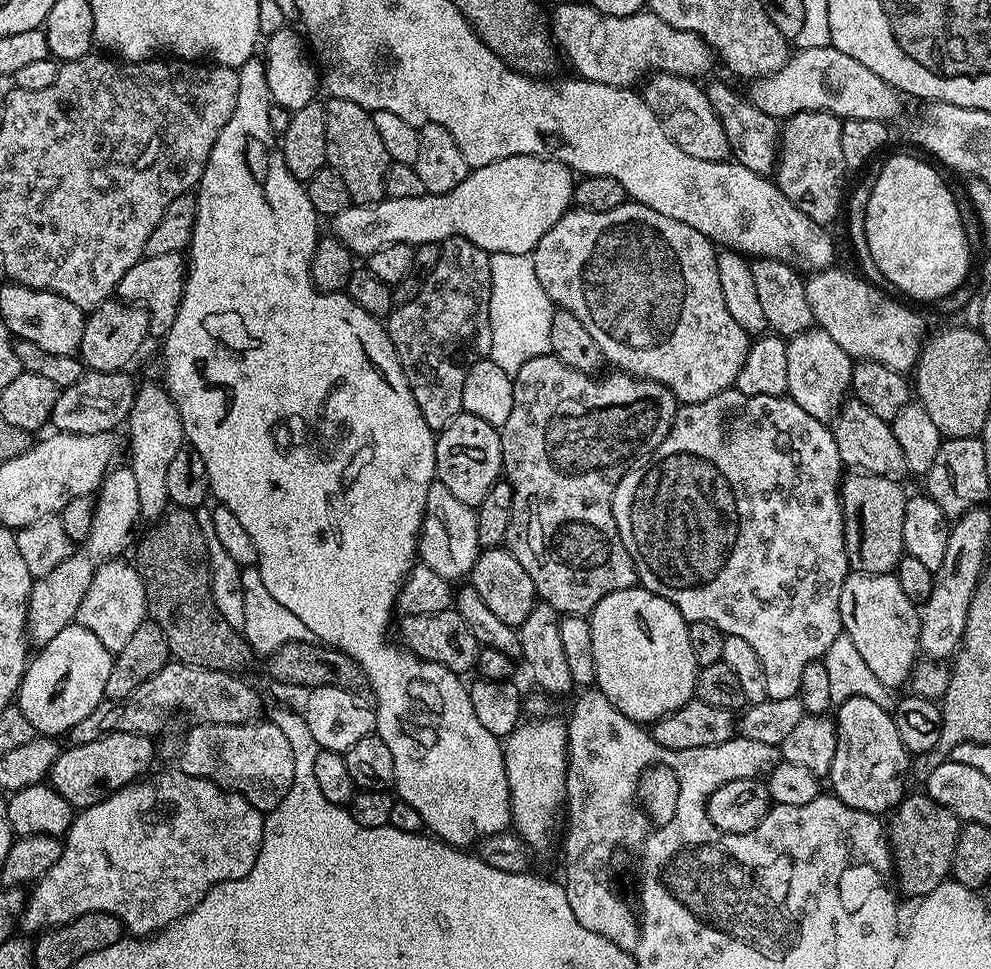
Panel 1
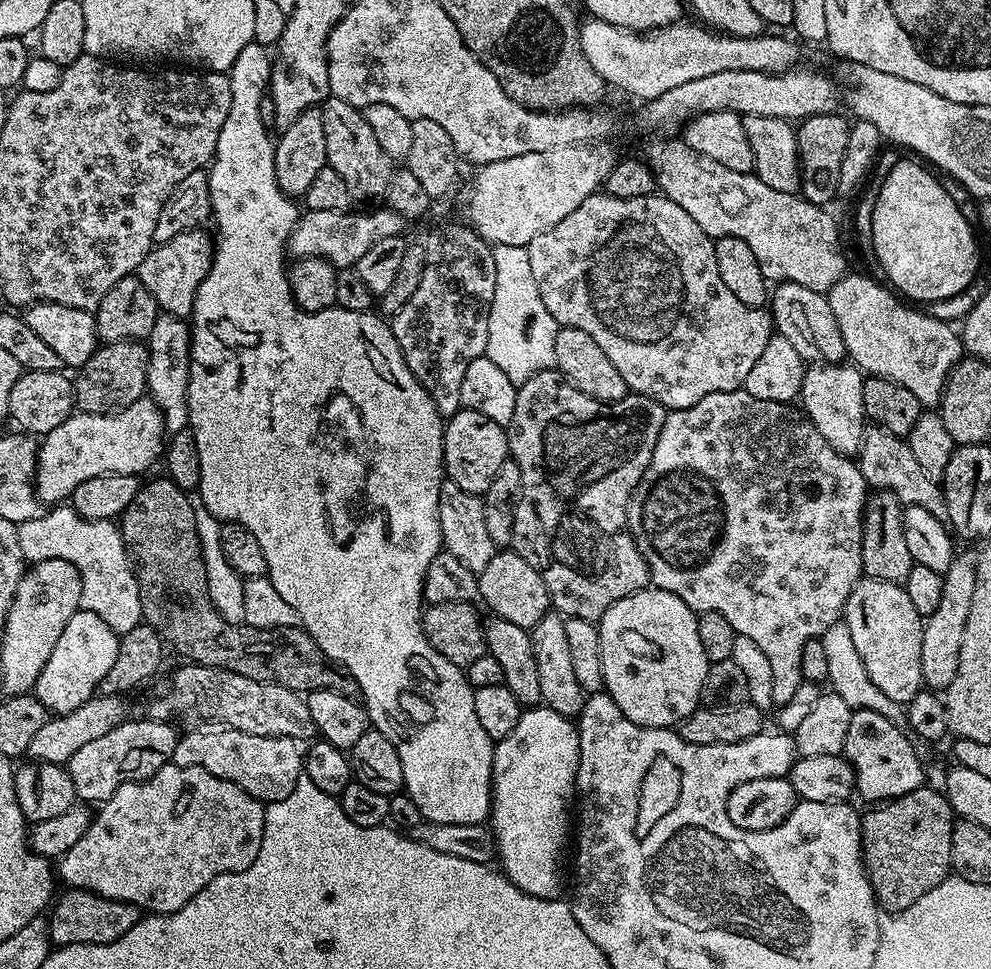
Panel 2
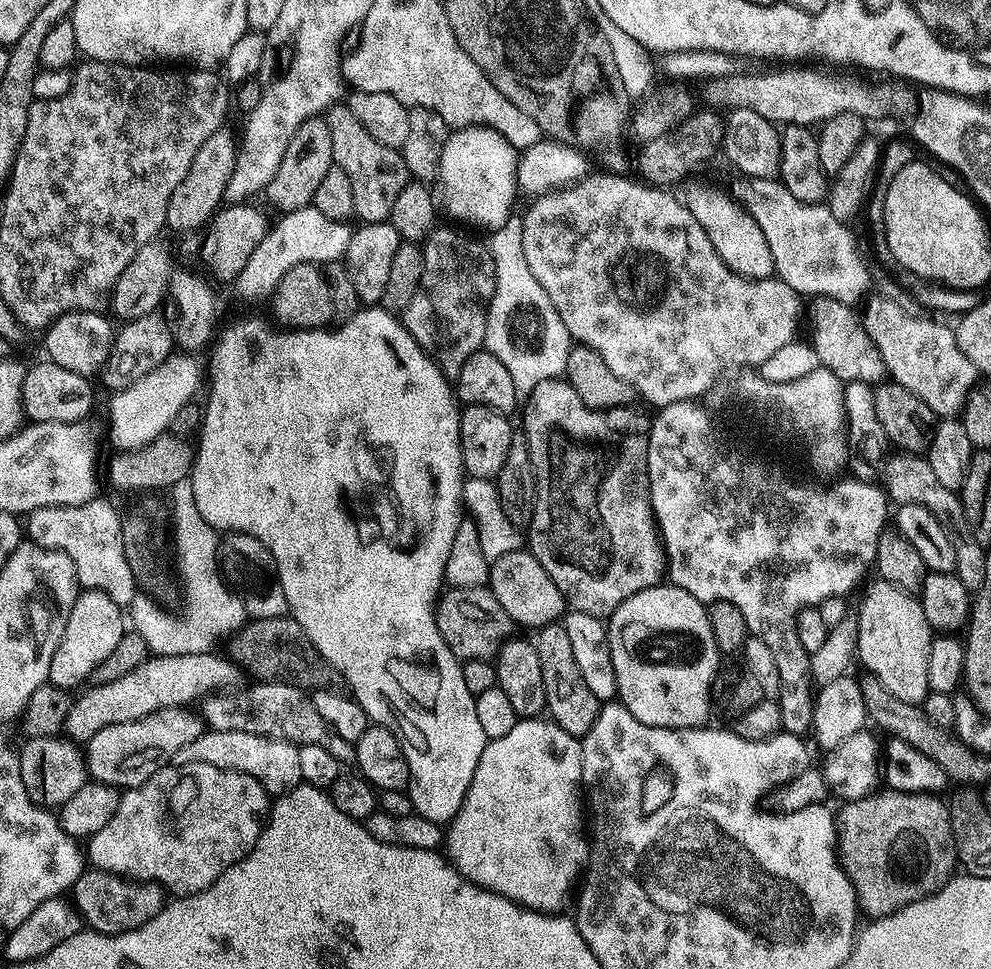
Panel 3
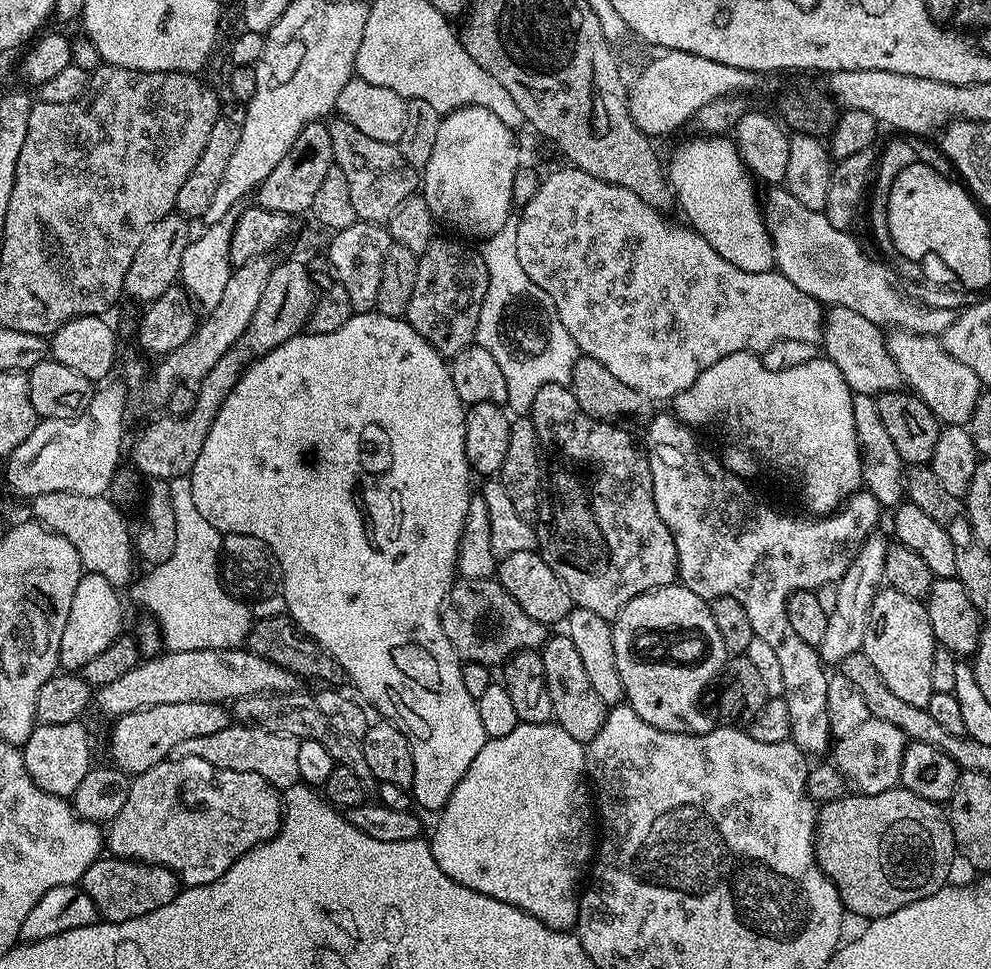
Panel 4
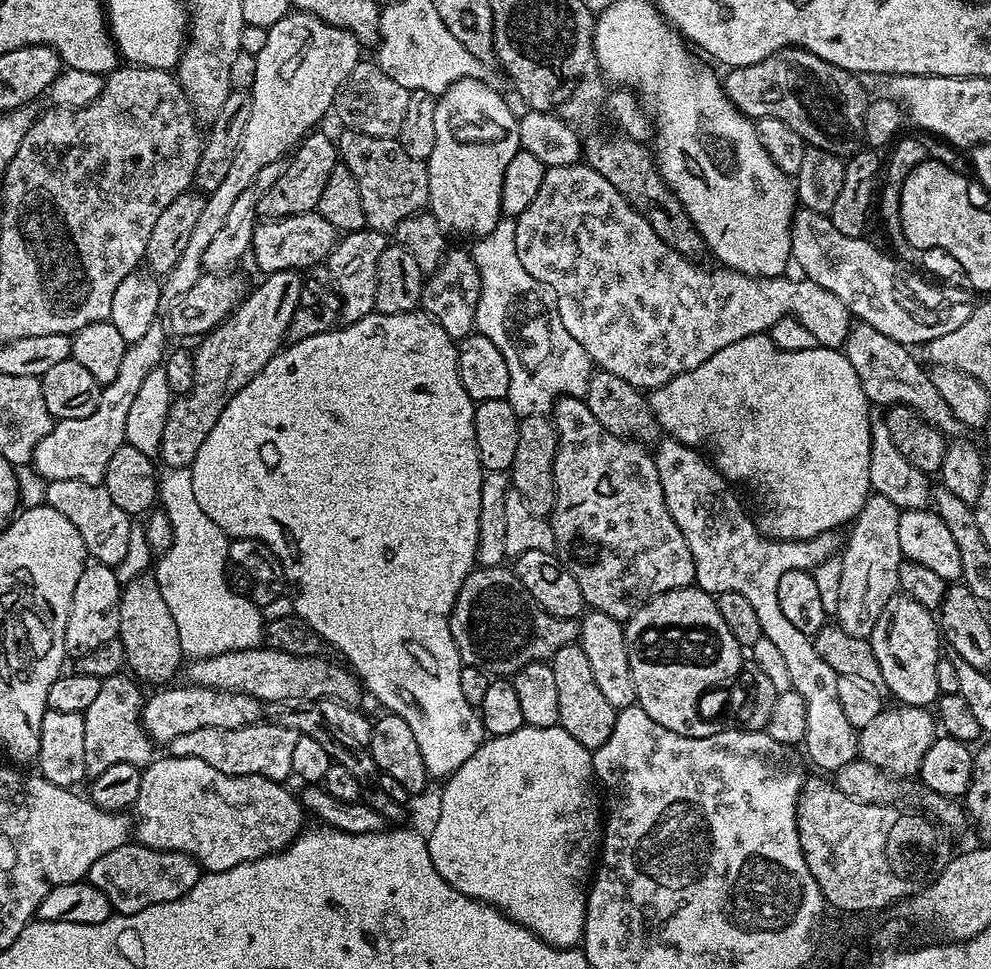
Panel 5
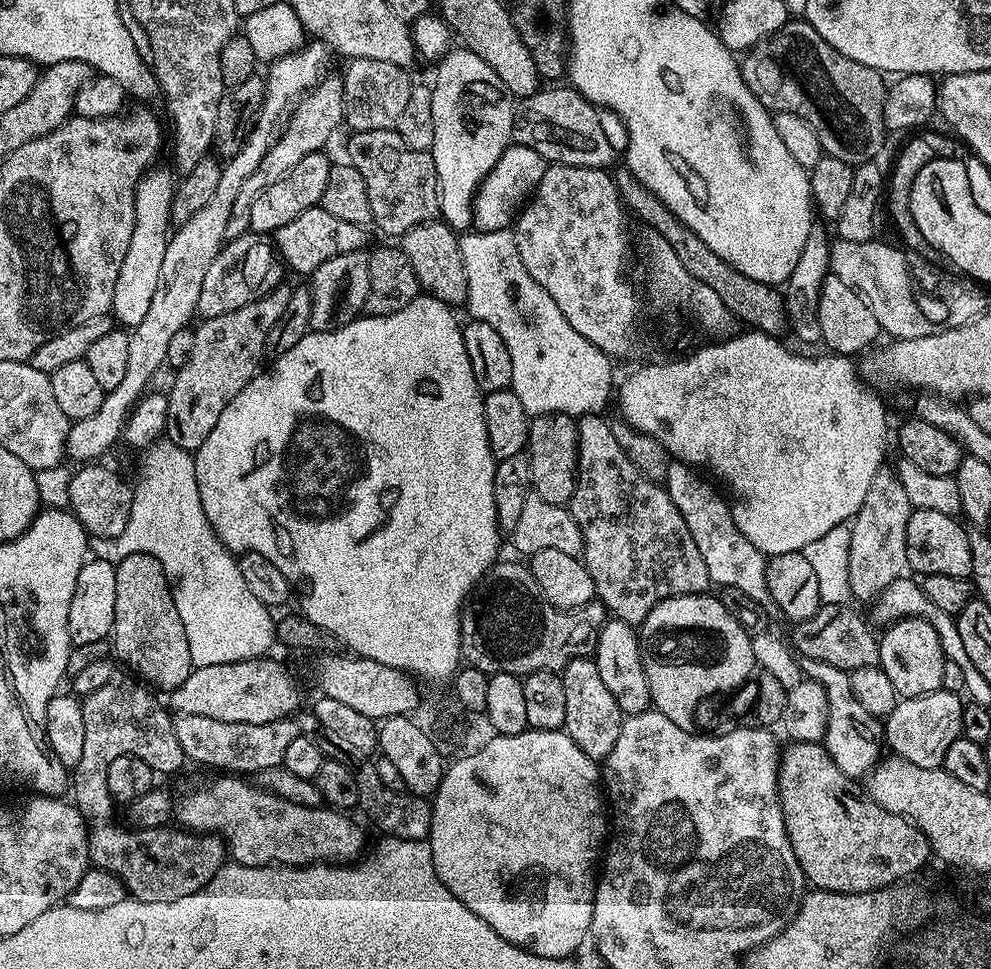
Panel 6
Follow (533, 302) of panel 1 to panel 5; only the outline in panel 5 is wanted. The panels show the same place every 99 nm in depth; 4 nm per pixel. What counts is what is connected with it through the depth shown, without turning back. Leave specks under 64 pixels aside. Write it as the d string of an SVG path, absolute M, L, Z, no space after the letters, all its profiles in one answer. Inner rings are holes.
M502 218L496 223L494 230L490 230L490 234L479 237L473 244L476 245L471 245L470 251L480 275L475 331L490 338L490 342L494 342L498 350L502 350L502 358L506 358L506 367L510 369L510 390L507 399L516 415L521 418L542 416L551 413L552 405L561 396L583 398L592 381L592 359L588 357L586 350L582 350L582 346L578 346L576 339L567 332L566 326L562 326L556 297L553 296L551 288L545 288L542 282L532 277L526 266L522 266L522 258L518 258L516 245L515 219Z

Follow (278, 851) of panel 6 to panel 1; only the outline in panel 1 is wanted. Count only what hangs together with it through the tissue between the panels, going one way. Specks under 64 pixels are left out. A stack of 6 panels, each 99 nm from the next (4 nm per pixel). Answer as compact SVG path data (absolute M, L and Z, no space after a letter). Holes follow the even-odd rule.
M179 770L164 772L157 780L148 779L144 778L139 782L127 784L124 788L120 788L106 797L100 804L75 813L70 830L63 837L64 849L58 862L54 862L54 866L50 866L50 870L46 870L46 874L42 879L35 881L34 887L31 889L31 891L33 890L32 896L30 892L30 899L25 903L23 912L20 913L18 924L21 929L24 927L26 931L32 932L28 934L39 934L49 928L60 928L63 924L74 922L82 914L105 912L114 914L114 918L118 918L133 937L148 938L165 928L166 925L173 924L190 910L194 910L194 906L198 906L198 902L202 902L204 895L215 884L221 884L227 880L237 880L250 874L262 846L265 813L250 806L250 802L246 802L246 798L242 798L236 792L229 792L228 789L221 788L212 780L194 778Z

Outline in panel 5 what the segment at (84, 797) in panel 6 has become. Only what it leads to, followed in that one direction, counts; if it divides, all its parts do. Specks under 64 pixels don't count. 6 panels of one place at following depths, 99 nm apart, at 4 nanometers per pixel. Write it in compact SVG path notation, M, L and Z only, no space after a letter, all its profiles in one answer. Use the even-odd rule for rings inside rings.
M120 673L112 675L110 678L101 681L99 692L94 698L91 706L82 713L85 727L85 775L95 778L102 770L106 770L109 766L114 766L120 761L129 761L138 769L145 769L152 763L156 750L151 737L145 731L143 726L143 706L145 702L144 693L138 688L139 683L129 675ZM129 842L118 846L114 850L110 850L106 854L102 854L102 858L98 858L98 862L94 862L94 866L90 866L86 880L98 890L102 890L102 894L106 894L106 898L112 904L113 913L121 916L129 916L130 914L138 914L138 910L142 910L146 906L154 906L162 902L170 902L188 895L188 891L199 882L202 875L202 869L192 857L182 854L181 852L159 852L153 848L148 848L139 842Z

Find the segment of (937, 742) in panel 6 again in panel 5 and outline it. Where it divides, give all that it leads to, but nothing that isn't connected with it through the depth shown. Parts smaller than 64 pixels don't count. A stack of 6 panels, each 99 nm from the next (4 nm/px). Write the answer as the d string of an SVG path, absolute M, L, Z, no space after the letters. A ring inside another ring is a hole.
M895 707L889 712L888 709L880 711L870 726L859 729L858 756L893 778L915 777L922 758L926 758L926 750L930 750L932 743L938 739L938 720L928 708Z

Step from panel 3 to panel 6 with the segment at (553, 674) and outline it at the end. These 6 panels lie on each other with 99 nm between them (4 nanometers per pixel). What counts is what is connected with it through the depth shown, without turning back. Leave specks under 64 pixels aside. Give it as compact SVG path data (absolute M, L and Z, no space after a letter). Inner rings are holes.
M581 654L571 660L560 672L562 687L566 689L566 722L563 731L576 743L578 750L591 760L602 762L614 750L614 742L618 742L618 734L622 734L624 712L614 702L614 694L602 682L602 674L598 674L595 659Z

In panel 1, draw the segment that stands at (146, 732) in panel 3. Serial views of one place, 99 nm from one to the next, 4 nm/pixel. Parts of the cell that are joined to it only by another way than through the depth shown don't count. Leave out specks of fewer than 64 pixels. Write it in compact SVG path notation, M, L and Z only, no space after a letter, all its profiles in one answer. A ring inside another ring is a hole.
M106 732L94 742L73 743L71 745L73 748L65 747L54 762L50 773L51 786L54 790L58 790L58 794L62 794L62 798L66 798L66 802L70 802L73 810L83 810L100 804L118 789L139 781L147 773L144 771L151 766L152 759L156 756L156 748L152 743L153 737L143 736L140 732Z

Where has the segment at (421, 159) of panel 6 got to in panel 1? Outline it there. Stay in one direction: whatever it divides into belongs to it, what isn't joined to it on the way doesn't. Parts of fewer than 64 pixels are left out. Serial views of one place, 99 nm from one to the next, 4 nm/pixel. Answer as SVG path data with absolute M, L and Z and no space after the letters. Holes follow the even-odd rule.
M335 98L324 104L326 114L326 158L327 167L332 168L342 178L343 184L349 190L352 204L377 204L385 199L386 170L390 163L386 154L386 146L382 146L382 137L372 121L372 113L368 109L358 106L358 102L346 102Z

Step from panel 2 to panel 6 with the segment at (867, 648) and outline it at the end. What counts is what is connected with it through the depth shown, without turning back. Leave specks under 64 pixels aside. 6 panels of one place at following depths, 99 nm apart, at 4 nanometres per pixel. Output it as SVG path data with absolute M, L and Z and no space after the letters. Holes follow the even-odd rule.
M908 616L904 620L893 620L883 629L880 641L879 668L890 678L897 697L921 696L939 692L943 686L943 666L946 659L944 647L938 638L938 630L929 620Z

